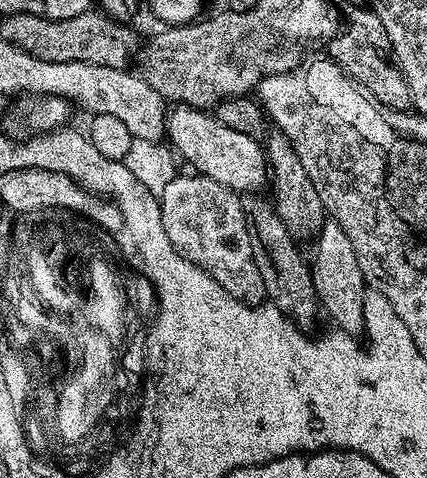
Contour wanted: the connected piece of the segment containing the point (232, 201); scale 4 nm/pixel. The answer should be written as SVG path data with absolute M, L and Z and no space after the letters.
M177 175L159 197L161 223L169 243L185 259L201 267L229 295L238 301L259 303L264 300L261 271L253 259L253 246L249 244L249 231L243 214L243 202L232 189L221 187L208 177Z

